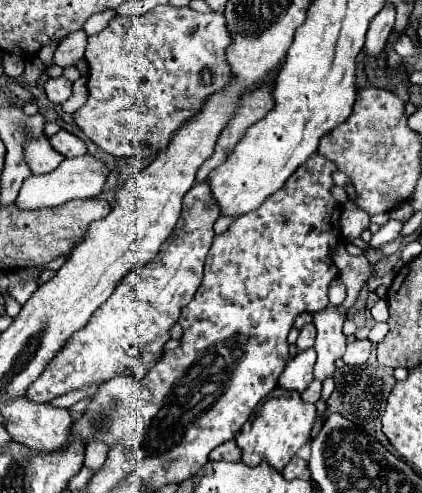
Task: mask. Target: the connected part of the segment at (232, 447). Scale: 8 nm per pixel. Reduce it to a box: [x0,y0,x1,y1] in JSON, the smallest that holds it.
[210,439,242,463]

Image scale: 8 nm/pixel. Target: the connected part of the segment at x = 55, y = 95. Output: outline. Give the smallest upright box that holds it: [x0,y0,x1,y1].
[44,77,72,103]

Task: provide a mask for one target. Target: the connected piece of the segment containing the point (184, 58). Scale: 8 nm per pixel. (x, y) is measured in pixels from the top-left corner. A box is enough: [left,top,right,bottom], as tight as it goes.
[72,5,230,159]

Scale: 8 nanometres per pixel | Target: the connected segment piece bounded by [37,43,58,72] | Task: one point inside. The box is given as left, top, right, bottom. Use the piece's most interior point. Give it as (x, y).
(46, 53)

